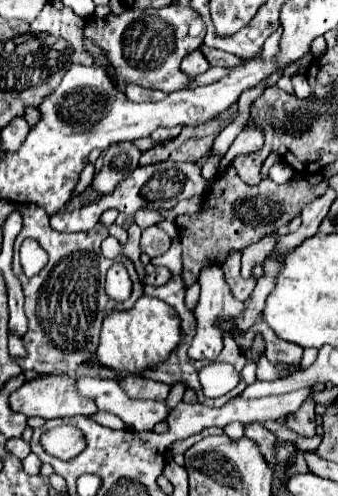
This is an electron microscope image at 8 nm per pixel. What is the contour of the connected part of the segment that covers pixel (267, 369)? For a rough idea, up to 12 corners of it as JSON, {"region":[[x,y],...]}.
{"region":[[265,351],[259,353],[257,379],[277,379],[275,367]]}

